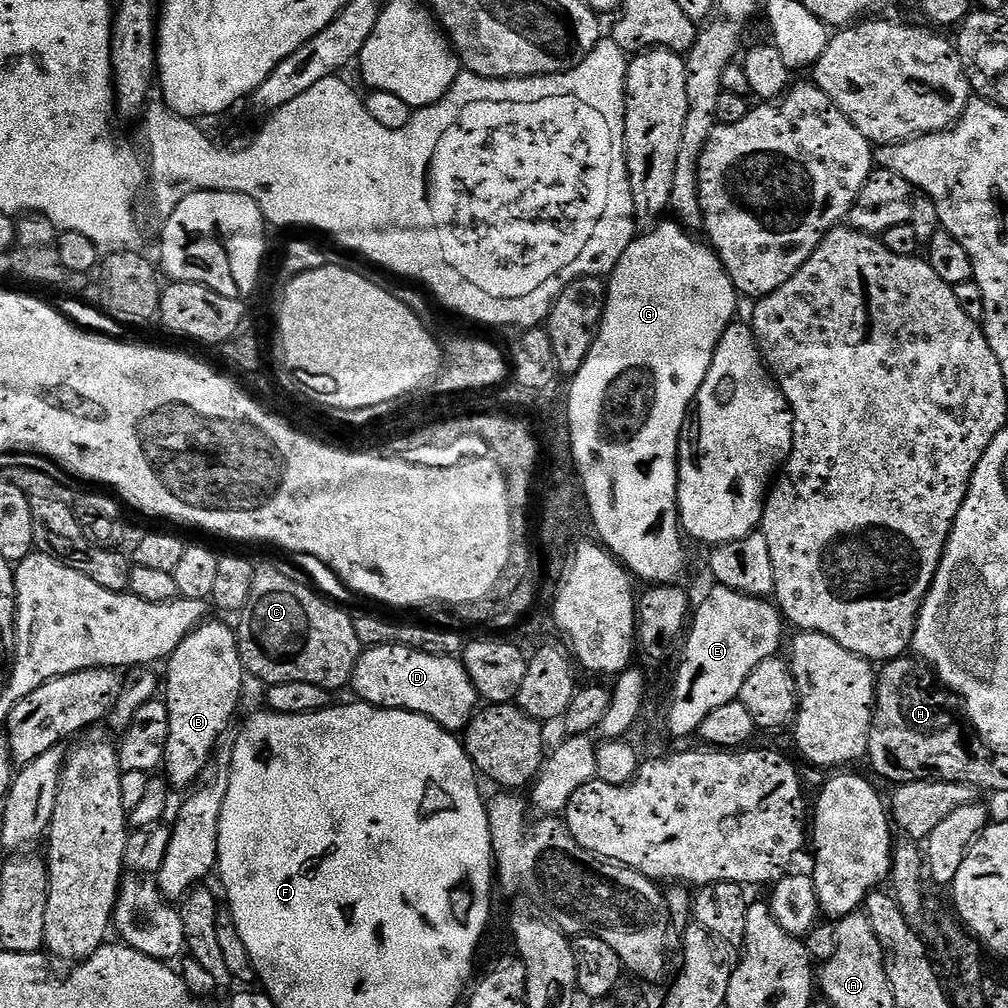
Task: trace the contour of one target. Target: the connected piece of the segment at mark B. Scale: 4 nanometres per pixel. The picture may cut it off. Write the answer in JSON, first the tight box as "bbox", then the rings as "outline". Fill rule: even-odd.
{"bbox":[162,618,246,790],"outline":[[[215,618],[199,624],[199,626],[197,626],[196,629],[180,643],[178,650],[174,650],[174,654],[168,657],[166,667],[168,667],[168,696],[166,695],[166,703],[168,705],[168,713],[170,714],[170,738],[166,742],[166,754],[164,755],[162,772],[173,789],[186,788],[185,790],[188,790],[200,780],[203,773],[207,770],[207,766],[212,760],[216,745],[219,740],[223,738],[224,734],[229,731],[230,726],[228,726],[228,723],[231,722],[232,715],[235,714],[236,707],[240,704],[240,691],[244,688],[246,673],[244,670],[244,663],[240,657],[240,647],[236,641],[236,632],[234,631],[233,625],[231,628],[230,625],[223,624],[222,621],[215,620]]]}

